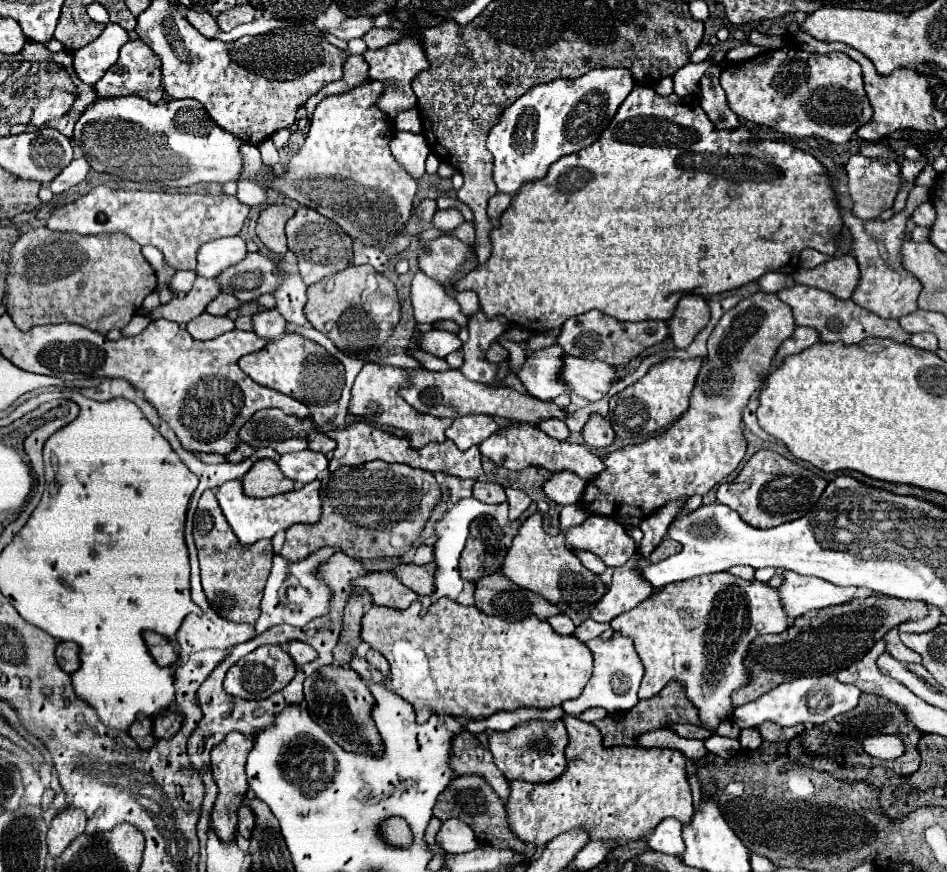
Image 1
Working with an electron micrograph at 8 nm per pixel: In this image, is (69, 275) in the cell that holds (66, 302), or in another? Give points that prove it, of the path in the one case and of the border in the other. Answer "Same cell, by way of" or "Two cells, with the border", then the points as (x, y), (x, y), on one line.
Same cell, by way of (63, 287)

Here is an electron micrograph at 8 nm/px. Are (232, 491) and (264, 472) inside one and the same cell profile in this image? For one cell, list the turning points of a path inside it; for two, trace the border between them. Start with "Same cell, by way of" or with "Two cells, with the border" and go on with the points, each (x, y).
Two cells, with the border (241, 478), (244, 493), (248, 497), (253, 498), (274, 497), (276, 495), (292, 492), (293, 490), (297, 490), (297, 488)

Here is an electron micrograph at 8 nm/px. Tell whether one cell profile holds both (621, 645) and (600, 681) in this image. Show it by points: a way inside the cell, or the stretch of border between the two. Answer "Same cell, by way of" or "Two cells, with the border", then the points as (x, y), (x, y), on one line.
Same cell, by way of (603, 661)

